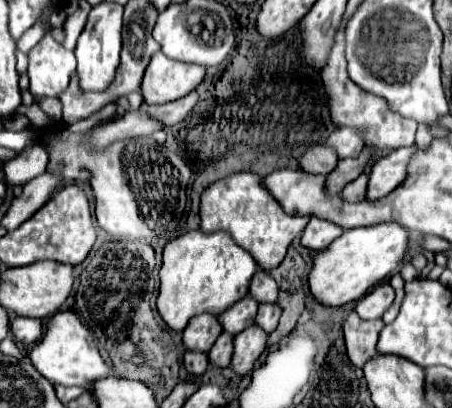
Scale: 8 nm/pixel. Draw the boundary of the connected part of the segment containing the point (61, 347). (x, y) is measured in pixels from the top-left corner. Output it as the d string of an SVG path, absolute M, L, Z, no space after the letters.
M57 312L49 320L43 340L31 350L29 358L31 358L33 366L51 384L59 384L59 386L81 386L85 390L91 390L93 384L101 378L107 378L107 376L121 378L111 366L105 364L105 360L101 358L101 354L95 346L91 332L81 324L81 320L75 312Z

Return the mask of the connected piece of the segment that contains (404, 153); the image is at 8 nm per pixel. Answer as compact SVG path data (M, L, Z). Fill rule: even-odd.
M409 146L409 148L397 148L375 160L369 174L367 198L369 200L383 198L389 192L393 192L399 184L403 184L403 180L409 174L409 162L413 154L415 154L415 146Z

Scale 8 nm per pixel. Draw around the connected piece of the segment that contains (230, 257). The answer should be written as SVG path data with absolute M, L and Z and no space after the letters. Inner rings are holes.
M201 230L187 232L171 242L165 244L163 248L163 266L159 270L159 298L157 298L157 310L161 318L167 322L169 328L173 330L183 330L189 322L189 318L211 312L211 314L221 314L225 308L235 304L235 300L241 300L249 292L249 282L251 276L257 272L257 262L255 258L241 246L235 244L231 234L227 232L213 232L205 234Z

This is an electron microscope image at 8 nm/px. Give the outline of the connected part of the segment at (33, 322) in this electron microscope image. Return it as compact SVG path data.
M17 316L11 322L11 336L23 344L37 344L43 336L43 322L39 318Z

